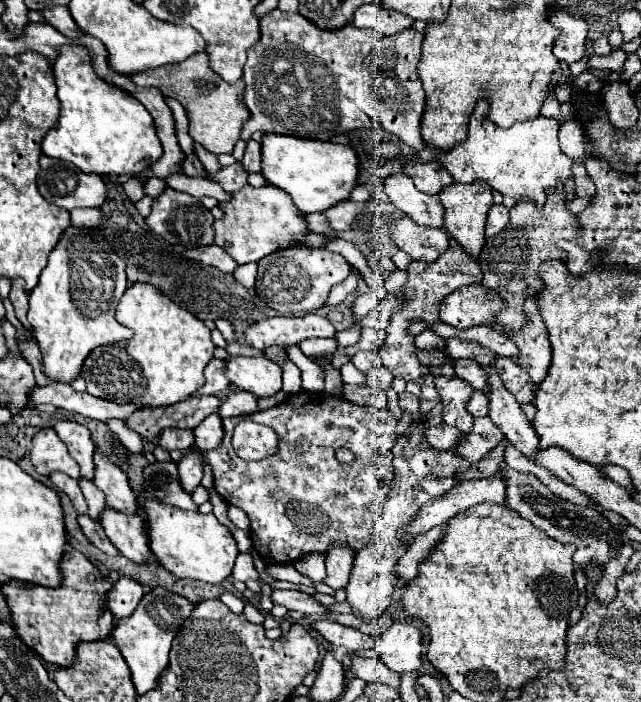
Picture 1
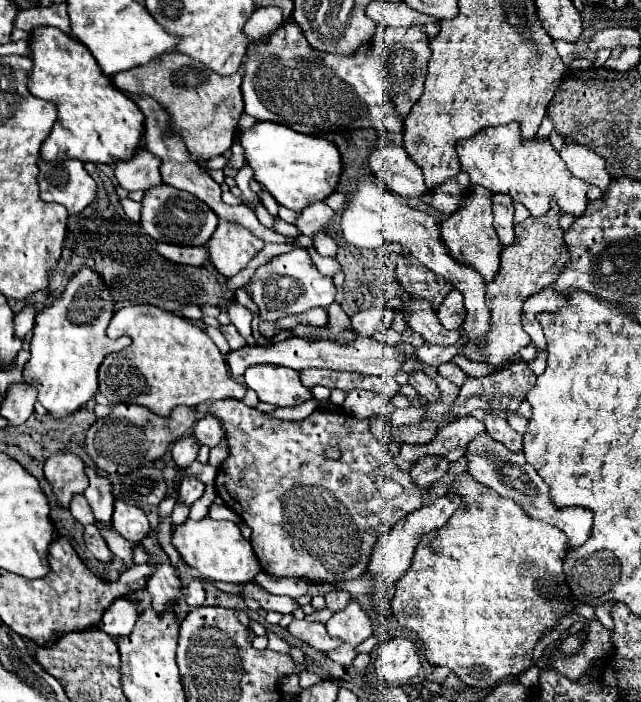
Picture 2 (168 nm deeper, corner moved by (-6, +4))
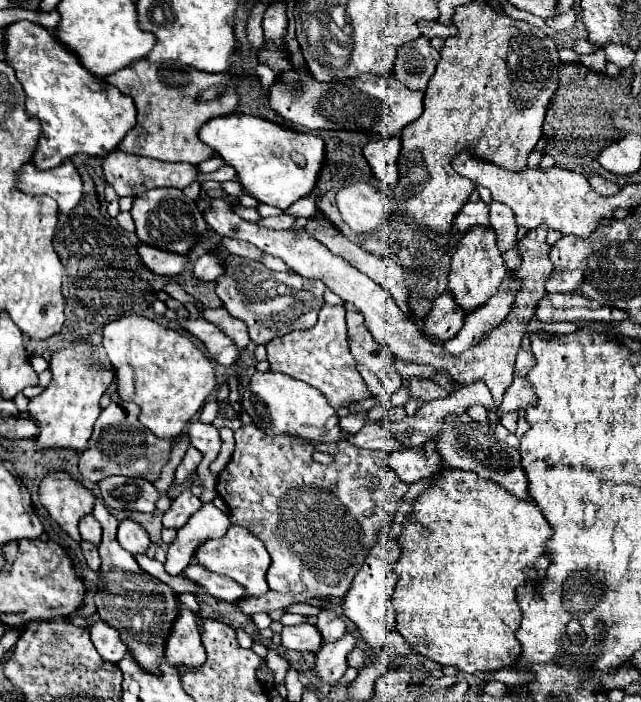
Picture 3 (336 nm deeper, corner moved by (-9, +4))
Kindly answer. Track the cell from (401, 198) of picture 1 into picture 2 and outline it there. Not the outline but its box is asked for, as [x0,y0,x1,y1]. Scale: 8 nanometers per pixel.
[370,146,426,198]

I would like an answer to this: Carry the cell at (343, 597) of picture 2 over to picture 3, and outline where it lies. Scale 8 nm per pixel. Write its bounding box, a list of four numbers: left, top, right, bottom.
[317,610,347,642]

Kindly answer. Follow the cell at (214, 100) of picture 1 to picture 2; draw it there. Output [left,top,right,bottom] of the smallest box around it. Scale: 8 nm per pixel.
[112,52,244,160]

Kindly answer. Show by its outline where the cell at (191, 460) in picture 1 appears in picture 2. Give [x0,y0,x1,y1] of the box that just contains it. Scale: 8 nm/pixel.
[178,478,204,506]

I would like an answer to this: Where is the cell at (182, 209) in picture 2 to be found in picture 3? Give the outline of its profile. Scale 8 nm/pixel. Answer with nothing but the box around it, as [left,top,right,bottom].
[131,188,209,254]

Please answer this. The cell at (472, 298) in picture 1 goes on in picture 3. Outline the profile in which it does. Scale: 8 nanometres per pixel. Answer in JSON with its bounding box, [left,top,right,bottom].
[423,292,465,342]

